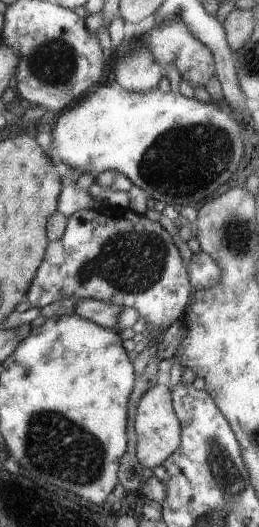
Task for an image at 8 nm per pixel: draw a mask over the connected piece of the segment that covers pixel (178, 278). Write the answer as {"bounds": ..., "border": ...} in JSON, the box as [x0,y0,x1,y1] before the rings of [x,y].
{"bounds":[25,207,193,332],"border":[[[93,207],[92,209],[79,210],[75,214],[72,214],[68,218],[68,225],[65,234],[59,238],[59,240],[50,241],[46,250],[46,257],[43,260],[42,265],[39,267],[38,273],[34,278],[33,284],[30,286],[30,292],[27,293],[25,300],[29,301],[33,307],[46,307],[57,301],[62,301],[68,298],[78,299],[97,299],[113,304],[120,304],[126,307],[133,307],[139,312],[141,326],[144,327],[146,332],[153,331],[165,331],[175,320],[181,320],[183,318],[183,308],[187,306],[187,298],[190,297],[190,293],[193,292],[192,286],[189,284],[187,276],[187,268],[183,264],[183,256],[177,248],[177,243],[171,234],[159,224],[158,221],[153,221],[147,218],[144,214],[139,214],[133,209],[128,207]]]}

